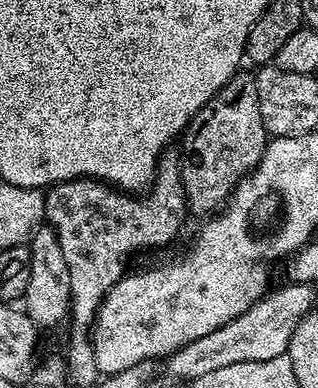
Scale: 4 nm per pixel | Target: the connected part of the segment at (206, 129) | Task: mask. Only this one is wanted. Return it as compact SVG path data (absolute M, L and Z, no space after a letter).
M239 71L234 74L204 107L191 119L186 126L186 132L180 138L180 157L182 162L182 186L186 192L186 203L191 214L202 213L201 215L213 215L230 198L230 192L247 177L253 169L258 166L260 155L266 150L268 134L260 115L259 96L254 82L253 72L245 73Z

